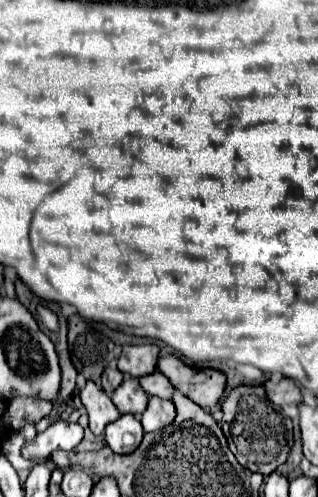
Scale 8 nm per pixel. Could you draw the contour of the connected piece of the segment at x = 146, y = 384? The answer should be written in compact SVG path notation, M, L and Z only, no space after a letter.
M155 370L155 372L149 374L149 376L139 378L139 382L141 382L141 388L143 388L149 396L159 396L159 398L167 398L167 400L173 398L175 388L171 386L171 382L169 382L159 370Z

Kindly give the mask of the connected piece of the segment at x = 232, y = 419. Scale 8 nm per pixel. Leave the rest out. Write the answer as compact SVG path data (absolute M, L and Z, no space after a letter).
M237 386L223 400L223 422L227 422L227 442L239 464L251 472L261 472L263 476L275 472L285 464L291 446L291 424L283 424L283 414L265 396L263 386Z

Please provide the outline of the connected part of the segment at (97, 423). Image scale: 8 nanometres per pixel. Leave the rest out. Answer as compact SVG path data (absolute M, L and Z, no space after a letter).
M91 380L79 392L79 396L81 396L81 402L83 402L87 414L89 414L89 428L95 436L103 434L105 426L121 416L119 410L115 408L115 404L111 402L111 398L103 392L103 388L99 388Z

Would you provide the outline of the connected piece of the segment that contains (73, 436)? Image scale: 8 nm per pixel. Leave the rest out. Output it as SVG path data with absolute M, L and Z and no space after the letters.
M57 420L43 434L37 434L37 440L33 440L33 444L25 444L21 448L21 456L25 460L29 460L29 456L39 456L47 460L53 450L71 452L81 440L83 440L83 428L77 422Z

